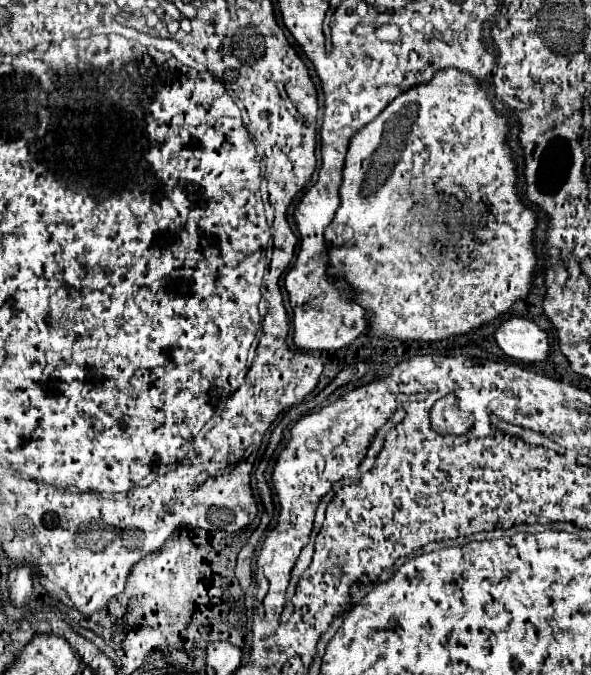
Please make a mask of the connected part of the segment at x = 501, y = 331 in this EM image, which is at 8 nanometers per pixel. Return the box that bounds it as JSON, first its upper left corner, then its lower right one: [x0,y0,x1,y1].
[494,319,548,361]

